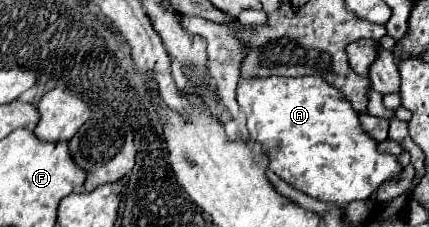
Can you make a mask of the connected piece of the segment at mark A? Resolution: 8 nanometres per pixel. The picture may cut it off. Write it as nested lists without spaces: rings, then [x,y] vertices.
[[[241,77],[237,85],[237,103],[247,115],[251,139],[261,143],[269,155],[269,169],[281,181],[309,197],[343,207],[351,201],[369,199],[385,181],[399,179],[403,173],[395,155],[379,151],[375,139],[363,131],[359,113],[351,107],[351,101],[347,101],[333,85],[327,85],[323,77]]]

